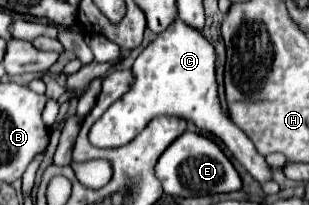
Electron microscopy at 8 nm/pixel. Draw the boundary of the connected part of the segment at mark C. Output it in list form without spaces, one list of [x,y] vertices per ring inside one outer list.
[[[176,18],[164,32],[160,32],[154,42],[142,50],[134,62],[134,86],[124,94],[112,108],[100,116],[100,120],[90,130],[90,142],[96,148],[118,148],[134,140],[154,116],[180,116],[192,120],[198,128],[218,136],[234,158],[260,182],[272,180],[272,168],[266,164],[264,156],[256,152],[252,140],[222,112],[218,100],[218,84],[214,74],[214,46],[202,36],[202,32],[184,26]]]

